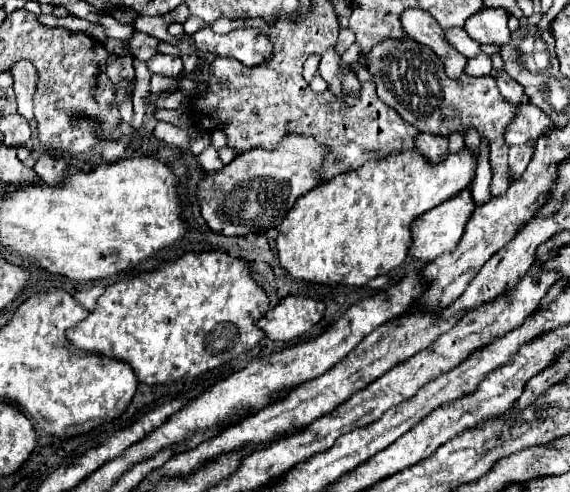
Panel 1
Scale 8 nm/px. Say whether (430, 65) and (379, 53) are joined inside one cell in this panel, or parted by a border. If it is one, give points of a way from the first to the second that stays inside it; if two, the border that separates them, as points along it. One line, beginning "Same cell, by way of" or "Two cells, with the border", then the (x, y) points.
Same cell, by way of (425, 60)

